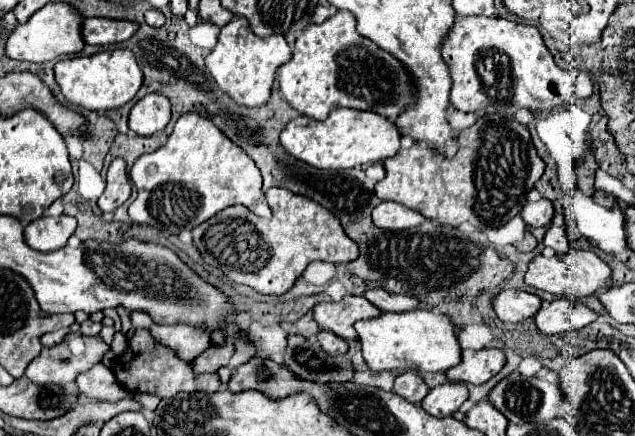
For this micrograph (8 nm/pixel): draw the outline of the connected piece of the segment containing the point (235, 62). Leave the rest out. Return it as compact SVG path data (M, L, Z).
M235 17L221 29L215 49L205 57L205 65L211 77L217 81L219 89L225 91L235 103L257 107L269 101L275 71L279 65L287 63L289 59L291 59L291 47L287 45L283 35L257 37L249 29L245 17Z

